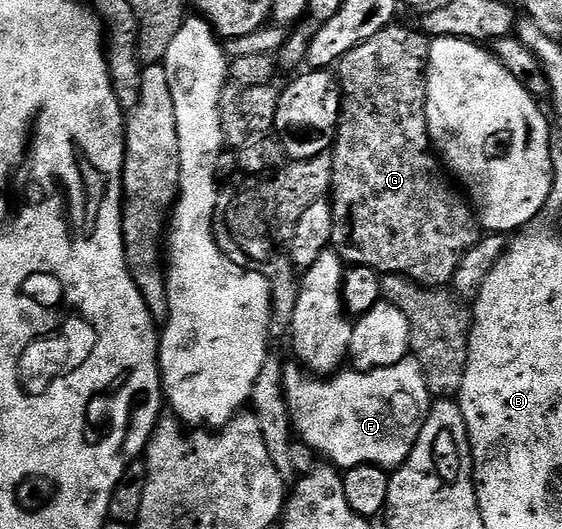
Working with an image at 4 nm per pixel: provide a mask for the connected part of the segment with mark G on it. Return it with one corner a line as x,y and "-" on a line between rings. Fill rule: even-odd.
393,22
384,28
374,38
362,42
350,54
340,59
338,79
340,82
340,122
336,126
336,138
331,149
332,158
332,213
334,214
334,234
332,248
340,255
345,265
357,268
372,268
381,274
407,276
415,284
423,288
443,289
451,285
454,274
458,270
458,262
468,253
481,238
482,229
473,205
459,191
452,189
453,181
446,175
437,153
432,147
428,136
428,119
426,118
426,86
428,85
428,45
429,37
423,31
415,32
412,28
403,28
400,22

